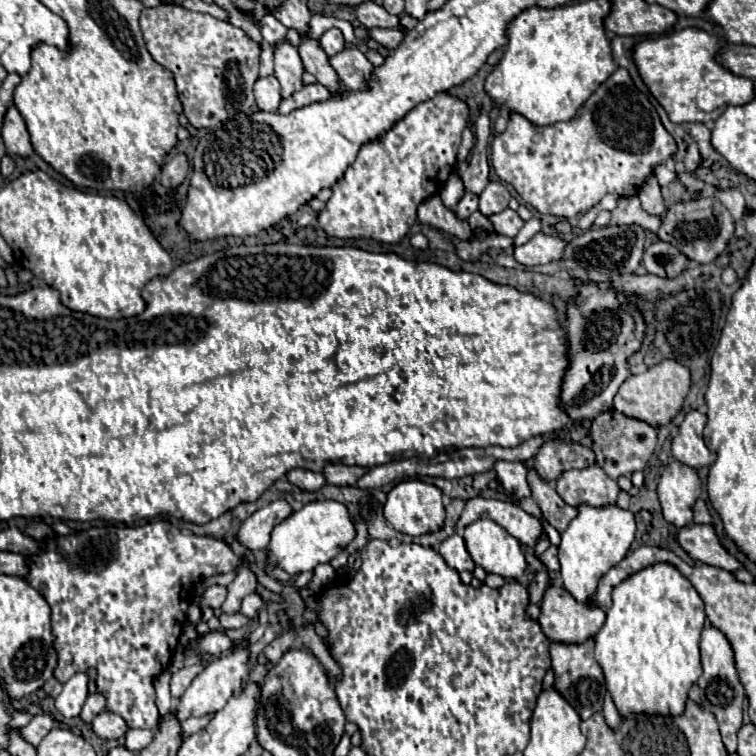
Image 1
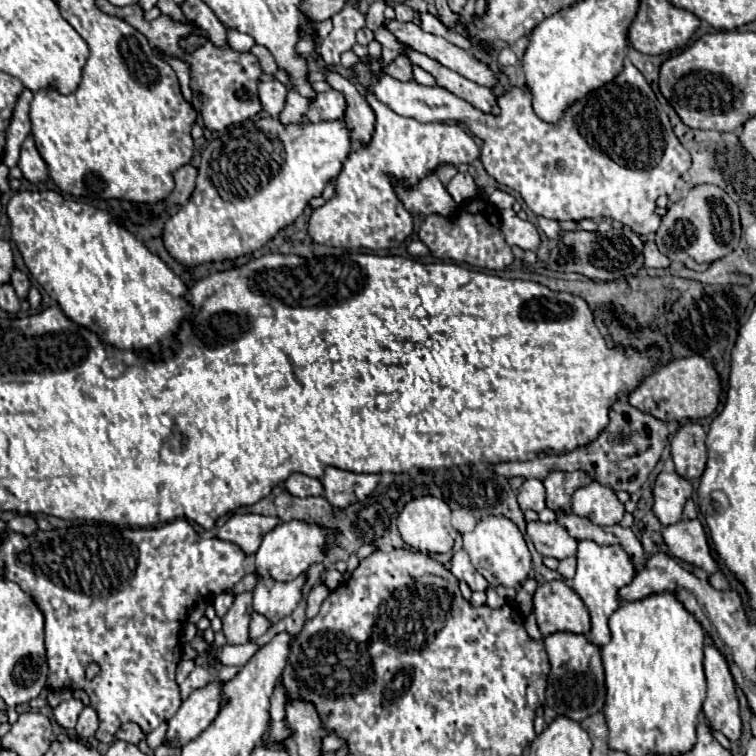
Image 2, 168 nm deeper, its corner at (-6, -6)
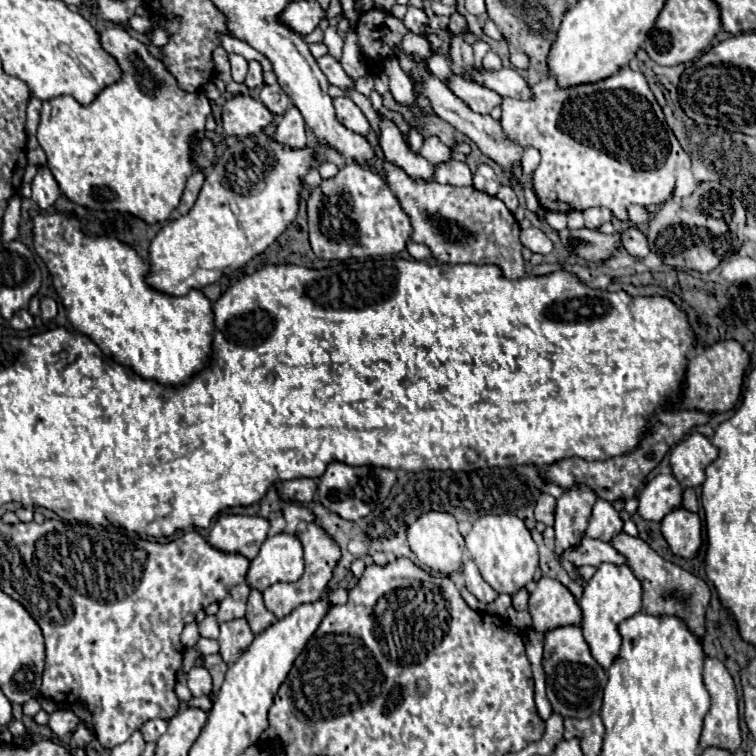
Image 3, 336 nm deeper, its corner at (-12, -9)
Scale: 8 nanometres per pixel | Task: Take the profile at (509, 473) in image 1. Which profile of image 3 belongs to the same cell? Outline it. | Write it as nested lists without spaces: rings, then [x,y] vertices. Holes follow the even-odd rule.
[[[542,494],[536,500],[536,508],[534,508],[536,520],[544,522],[546,526],[552,526],[554,524],[554,506],[556,506],[556,500],[550,494]]]

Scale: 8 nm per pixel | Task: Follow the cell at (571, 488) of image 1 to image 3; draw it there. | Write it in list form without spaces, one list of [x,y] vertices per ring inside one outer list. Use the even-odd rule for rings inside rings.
[[[598,498],[594,508],[592,508],[592,516],[590,516],[590,524],[586,528],[586,536],[608,542],[612,534],[622,530],[622,524],[624,522],[622,522],[620,514],[614,510],[614,506],[608,500]]]

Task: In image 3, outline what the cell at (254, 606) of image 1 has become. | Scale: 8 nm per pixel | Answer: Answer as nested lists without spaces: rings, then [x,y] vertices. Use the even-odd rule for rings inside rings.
[[[308,524],[308,530],[304,534],[296,534],[304,546],[304,562],[306,562],[306,570],[304,576],[294,582],[294,584],[274,584],[270,588],[264,590],[264,604],[266,608],[276,616],[276,618],[286,618],[292,610],[296,610],[302,604],[310,604],[320,600],[328,580],[332,578],[332,568],[336,566],[338,558],[340,558],[340,548],[336,546],[336,542],[326,534],[320,532],[320,528],[316,528],[316,524]]]

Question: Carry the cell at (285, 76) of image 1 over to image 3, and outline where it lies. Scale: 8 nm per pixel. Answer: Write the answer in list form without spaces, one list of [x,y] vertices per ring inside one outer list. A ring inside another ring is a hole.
[[[290,106],[284,114],[282,122],[276,128],[276,140],[286,148],[302,148],[306,146],[306,122],[296,106]]]

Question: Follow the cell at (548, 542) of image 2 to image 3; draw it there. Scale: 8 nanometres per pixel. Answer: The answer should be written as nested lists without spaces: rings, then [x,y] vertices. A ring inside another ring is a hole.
[[[582,536],[578,544],[564,550],[562,558],[570,560],[576,566],[582,566],[582,564],[596,566],[602,562],[612,562],[612,564],[624,564],[626,562],[624,556],[620,556],[610,544],[596,540],[596,538],[590,538],[590,536]]]

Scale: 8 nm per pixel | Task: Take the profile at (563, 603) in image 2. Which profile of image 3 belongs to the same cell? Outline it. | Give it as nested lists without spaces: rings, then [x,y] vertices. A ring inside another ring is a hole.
[[[542,576],[530,594],[528,610],[532,614],[532,628],[540,634],[560,626],[580,626],[582,610],[574,594],[554,578]]]

